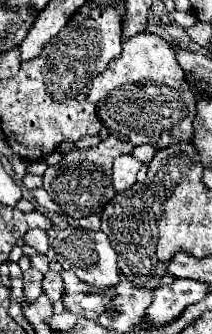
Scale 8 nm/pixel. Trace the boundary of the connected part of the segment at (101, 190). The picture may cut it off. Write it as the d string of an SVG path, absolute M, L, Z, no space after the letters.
M109 135L109 139L101 141L95 149L77 149L77 151L65 153L59 167L47 167L47 171L43 175L43 187L51 195L51 199L55 203L59 203L63 207L63 211L73 219L101 213L103 207L117 193L113 189L113 183L111 183L113 159L123 155L123 153L131 153L133 147L135 145L131 145L127 141L119 141L113 135Z

